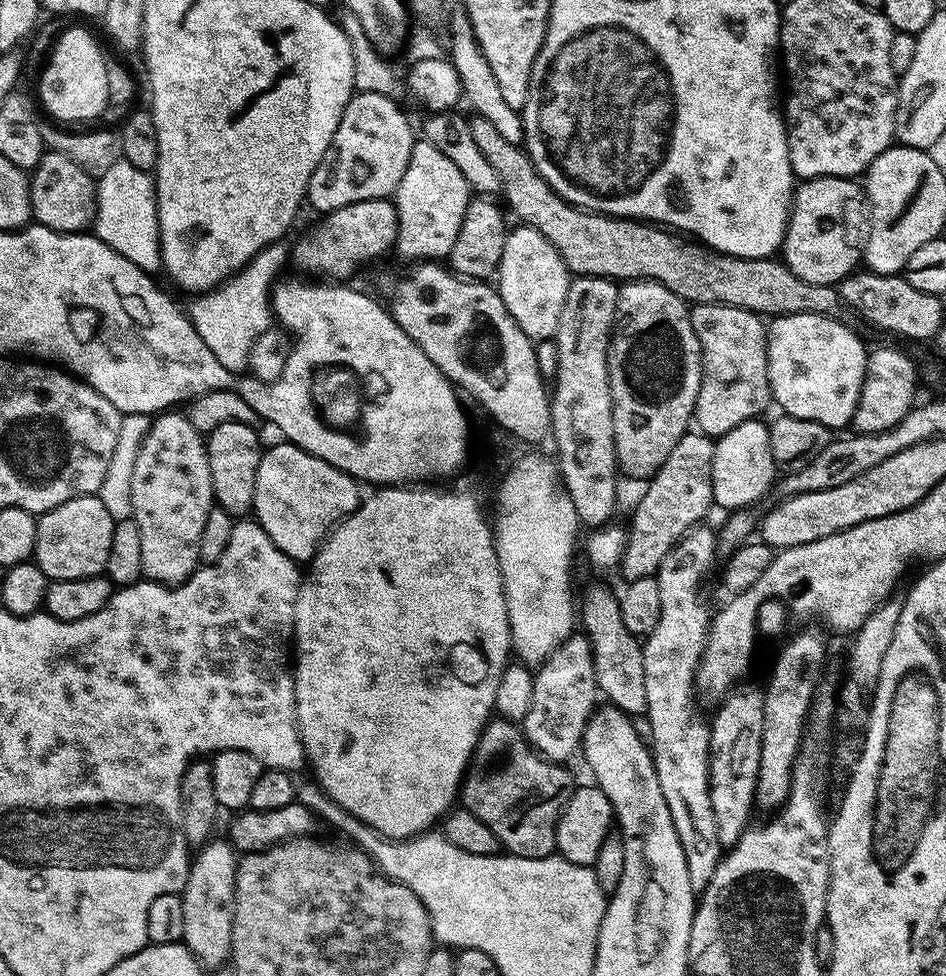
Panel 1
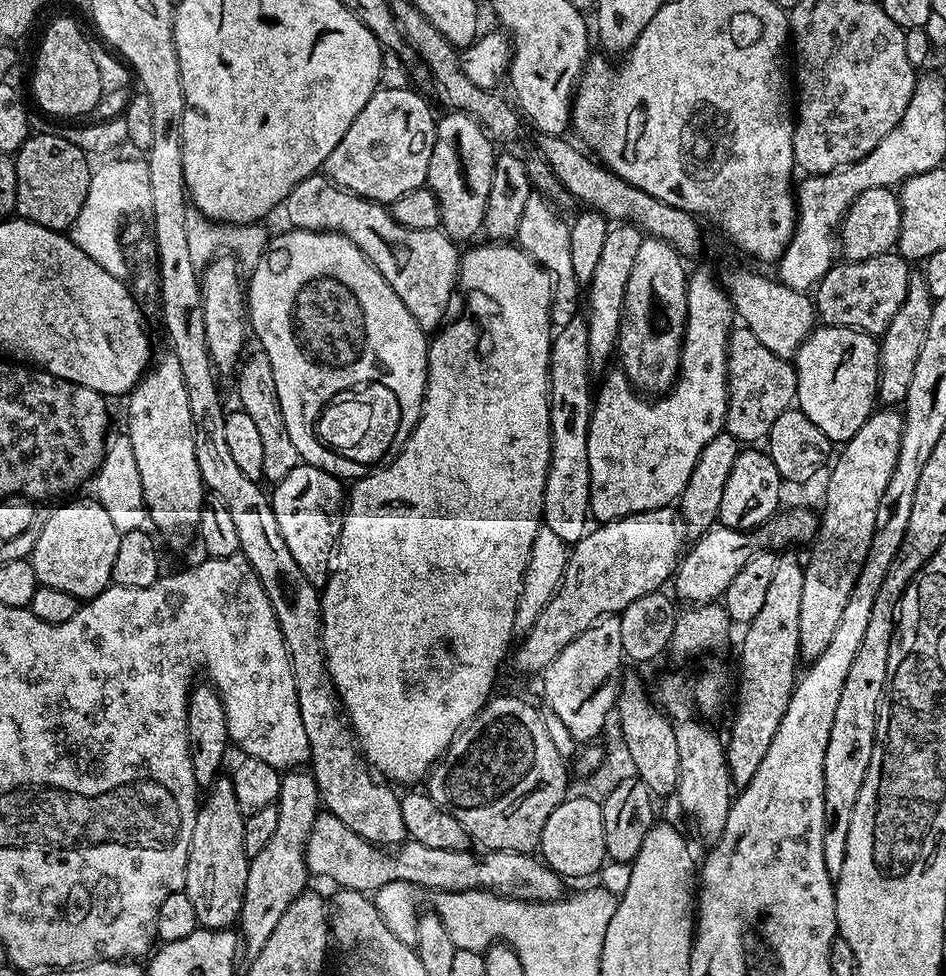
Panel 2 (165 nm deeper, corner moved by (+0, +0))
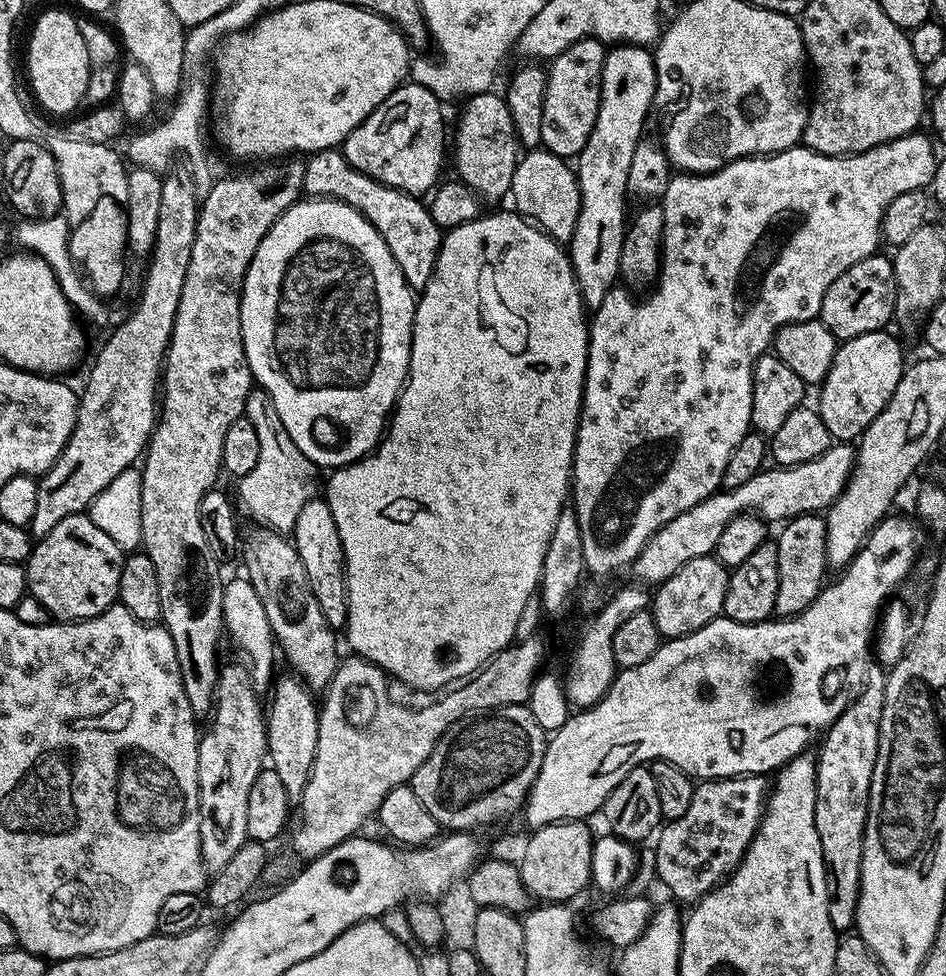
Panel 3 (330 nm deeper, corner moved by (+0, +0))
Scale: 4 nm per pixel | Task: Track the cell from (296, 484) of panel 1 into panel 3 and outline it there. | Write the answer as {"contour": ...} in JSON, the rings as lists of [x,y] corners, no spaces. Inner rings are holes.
{"contour":[[[313,498],[302,506],[302,514],[298,514],[298,522],[290,533],[298,550],[298,558],[302,558],[302,566],[306,566],[306,578],[310,578],[310,590],[314,590],[314,598],[318,598],[318,606],[322,606],[322,615],[333,630],[340,630],[348,623],[348,582],[344,578],[344,551],[342,538],[338,538],[338,526],[334,526],[334,514],[330,514],[327,499]]]}

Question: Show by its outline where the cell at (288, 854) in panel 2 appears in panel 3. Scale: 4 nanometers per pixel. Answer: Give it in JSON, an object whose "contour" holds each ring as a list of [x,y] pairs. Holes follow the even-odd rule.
{"contour":[[[287,674],[275,681],[271,689],[272,701],[266,704],[266,727],[268,729],[267,759],[274,774],[278,774],[282,786],[286,789],[289,801],[299,801],[306,782],[310,782],[310,766],[314,766],[314,754],[318,746],[318,726],[320,714],[317,697],[311,692],[299,676]]]}

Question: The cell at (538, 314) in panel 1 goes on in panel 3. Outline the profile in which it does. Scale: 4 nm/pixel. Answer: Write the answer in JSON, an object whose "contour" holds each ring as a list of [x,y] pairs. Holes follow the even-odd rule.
{"contour":[[[528,150],[516,161],[510,200],[513,200],[515,211],[535,224],[551,240],[561,246],[572,242],[574,226],[578,226],[578,210],[580,209],[580,187],[576,181],[573,165],[563,156],[556,156],[547,150]]]}

